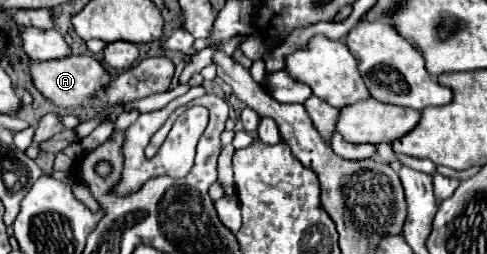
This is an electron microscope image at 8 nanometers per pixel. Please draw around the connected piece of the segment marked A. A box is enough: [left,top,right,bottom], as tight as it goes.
[29,55,111,109]

